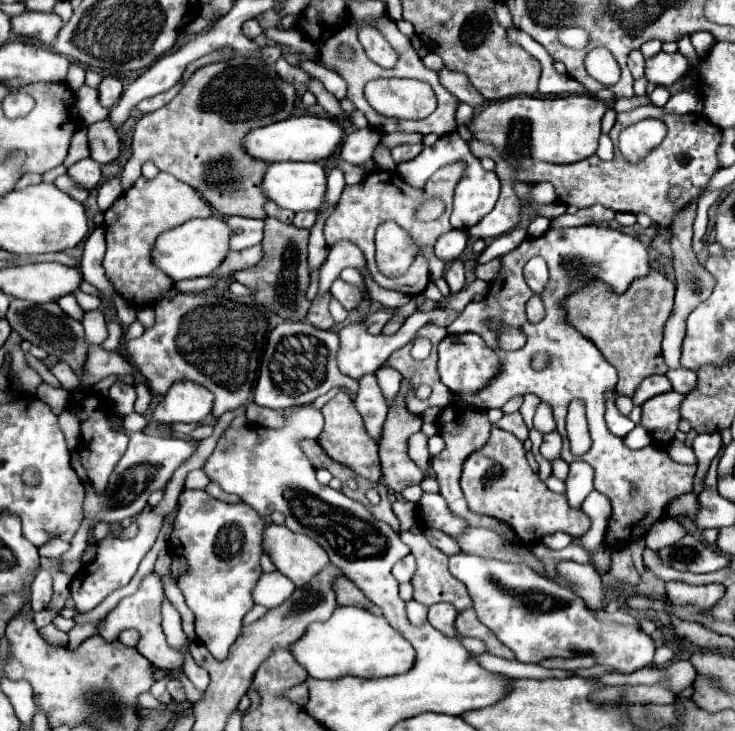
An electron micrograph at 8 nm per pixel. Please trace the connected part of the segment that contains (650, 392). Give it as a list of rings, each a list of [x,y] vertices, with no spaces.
[[[648,376],[648,378],[644,378],[644,380],[640,382],[640,386],[636,388],[636,392],[634,392],[634,396],[632,396],[632,402],[634,402],[634,406],[640,406],[640,404],[644,404],[648,398],[652,398],[652,396],[656,396],[656,394],[664,394],[664,392],[668,392],[668,390],[672,390],[672,386],[668,384],[668,378],[666,378],[666,376]]]

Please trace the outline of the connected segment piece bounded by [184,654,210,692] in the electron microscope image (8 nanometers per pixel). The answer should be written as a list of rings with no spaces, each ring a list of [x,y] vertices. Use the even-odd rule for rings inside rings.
[[[190,654],[186,656],[186,662],[184,662],[184,674],[188,676],[188,680],[190,680],[198,690],[204,692],[204,690],[208,688],[208,682],[210,682],[208,672],[204,672],[204,668],[200,668],[200,666],[192,660]]]

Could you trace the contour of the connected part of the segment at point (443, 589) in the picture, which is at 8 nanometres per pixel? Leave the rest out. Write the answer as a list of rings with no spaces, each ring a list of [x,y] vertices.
[[[402,532],[400,534],[402,542],[412,550],[414,558],[416,558],[416,572],[412,576],[412,586],[414,586],[414,600],[424,604],[424,606],[432,606],[438,602],[448,602],[452,604],[458,612],[466,610],[472,606],[472,598],[468,596],[464,584],[460,580],[456,580],[450,570],[448,570],[448,556],[444,552],[440,552],[438,548],[434,548],[424,532]]]

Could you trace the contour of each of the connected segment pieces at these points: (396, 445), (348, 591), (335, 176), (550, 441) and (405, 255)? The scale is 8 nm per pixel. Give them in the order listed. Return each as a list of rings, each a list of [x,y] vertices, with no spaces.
[[[404,378],[402,384],[400,384],[400,392],[396,394],[396,400],[394,400],[394,406],[388,410],[388,418],[382,426],[382,436],[378,440],[378,450],[380,450],[380,464],[382,464],[382,482],[394,490],[394,492],[400,492],[404,490],[406,486],[412,486],[412,484],[420,484],[422,482],[422,472],[420,468],[410,460],[408,456],[408,446],[406,446],[406,440],[420,430],[422,426],[422,418],[412,414],[408,408],[406,408],[406,394],[410,392],[410,382]]]
[[[334,576],[332,580],[332,590],[336,592],[336,602],[340,606],[358,606],[358,608],[364,608],[372,614],[382,614],[382,610],[372,604],[348,578],[344,576]]]
[[[332,168],[332,172],[328,174],[328,192],[326,192],[326,200],[324,200],[324,204],[316,210],[318,214],[322,214],[324,210],[328,210],[330,206],[336,206],[336,202],[340,200],[340,194],[342,194],[342,188],[346,186],[346,182],[344,182],[344,174],[340,174],[338,172],[338,168]]]
[[[558,432],[544,434],[544,442],[542,442],[542,446],[540,446],[540,454],[542,454],[548,462],[554,462],[554,460],[562,458],[560,452],[562,452],[562,438],[560,438],[560,434],[558,434]]]
[[[384,222],[376,228],[376,264],[384,276],[402,276],[418,254],[424,254],[428,259],[431,280],[444,276],[445,264],[436,260],[433,247],[415,245],[396,222]]]

